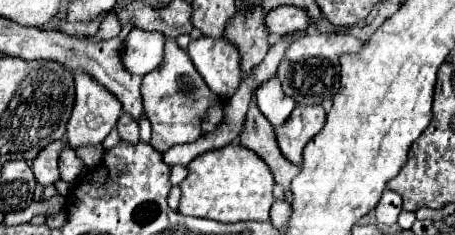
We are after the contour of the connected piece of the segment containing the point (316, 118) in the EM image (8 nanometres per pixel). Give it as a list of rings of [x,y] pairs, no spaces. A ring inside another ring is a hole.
[[[295,106],[289,120],[275,128],[277,142],[285,158],[293,164],[303,162],[305,144],[325,126],[323,106]]]

